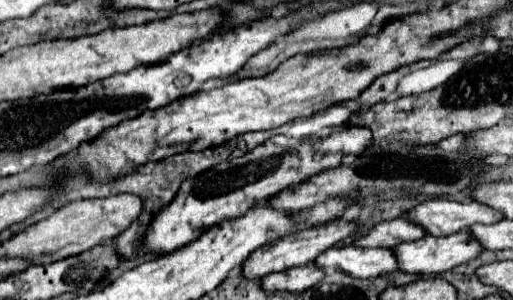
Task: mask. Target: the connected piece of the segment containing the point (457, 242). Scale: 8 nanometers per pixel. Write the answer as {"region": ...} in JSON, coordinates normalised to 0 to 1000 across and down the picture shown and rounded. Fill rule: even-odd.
{"region":[[[912,767],[877,780],[877,787],[862,787],[862,793],[834,780],[823,800],[788,807],[788,813],[776,813],[768,827],[780,900],[784,907],[807,907],[807,913],[862,913],[862,907],[873,907],[897,880],[908,880],[908,873],[932,860],[940,840],[943,840],[940,813],[932,813],[932,800],[920,793]]]}

